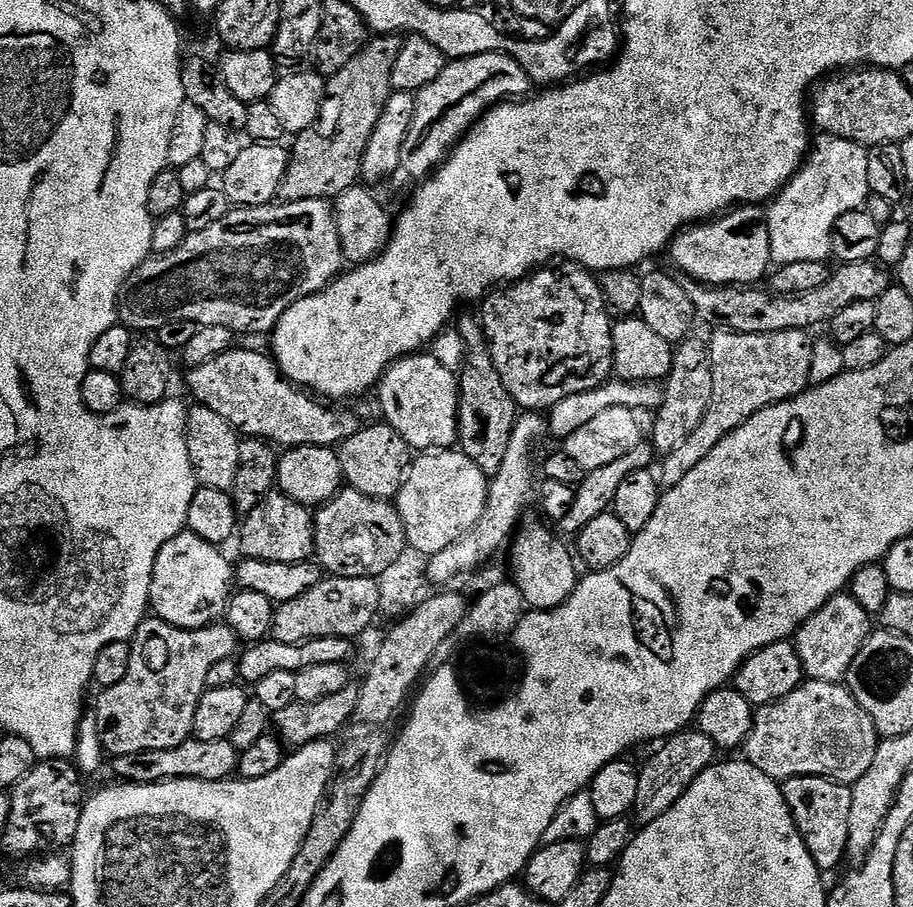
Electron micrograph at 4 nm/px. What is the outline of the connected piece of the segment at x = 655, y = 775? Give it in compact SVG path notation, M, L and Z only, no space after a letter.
M695 730L677 732L669 737L661 748L644 766L639 769L639 782L632 820L637 827L644 827L662 816L674 802L685 793L694 778L715 763L718 754L716 745L706 735Z

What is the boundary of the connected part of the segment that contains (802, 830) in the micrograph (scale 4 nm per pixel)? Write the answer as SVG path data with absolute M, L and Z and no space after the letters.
M795 776L792 780L783 781L782 791L794 826L798 830L806 850L810 850L810 858L814 858L814 862L820 867L821 873L828 874L828 872L834 871L840 863L845 863L848 835L850 834L851 787L846 784L838 784L834 780L827 780L824 776Z

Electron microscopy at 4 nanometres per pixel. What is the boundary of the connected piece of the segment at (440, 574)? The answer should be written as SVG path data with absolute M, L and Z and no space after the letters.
M532 410L519 413L516 417L514 430L511 431L509 445L506 446L505 457L502 465L495 475L489 479L486 506L482 510L482 518L474 522L474 526L462 538L450 542L446 550L438 550L438 554L427 557L427 578L433 585L448 584L475 568L480 568L506 541L513 539L512 531L520 520L520 511L531 497L534 480L532 484L532 450L534 444L544 434L546 424L543 417Z

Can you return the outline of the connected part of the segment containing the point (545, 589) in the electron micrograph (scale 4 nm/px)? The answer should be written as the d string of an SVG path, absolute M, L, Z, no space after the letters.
M532 528L528 532L528 541L525 544L511 545L513 546L511 579L525 596L527 603L536 610L557 608L559 604L564 604L578 583L577 561L569 545L567 548L563 544L565 541L555 531L553 532L547 532L544 528Z

